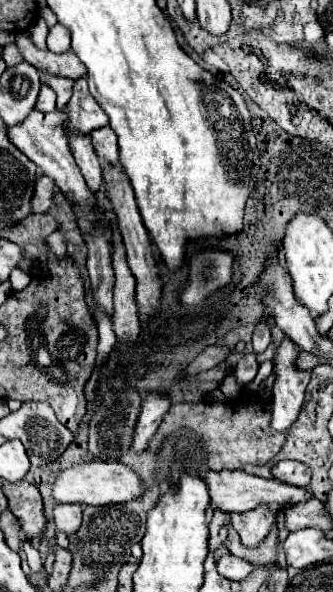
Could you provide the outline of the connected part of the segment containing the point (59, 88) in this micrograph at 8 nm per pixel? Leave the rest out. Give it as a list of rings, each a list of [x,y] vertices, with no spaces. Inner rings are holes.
[[[46,71],[40,73],[40,81],[48,83],[56,91],[56,95],[58,95],[58,109],[66,111],[66,103],[68,103],[70,95],[72,95],[72,83],[74,81],[66,79],[66,77],[54,77],[54,75],[46,73]]]

